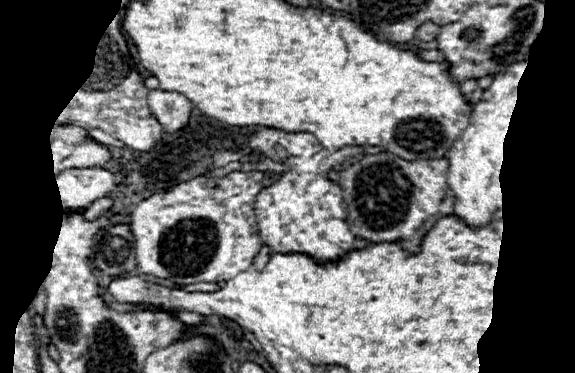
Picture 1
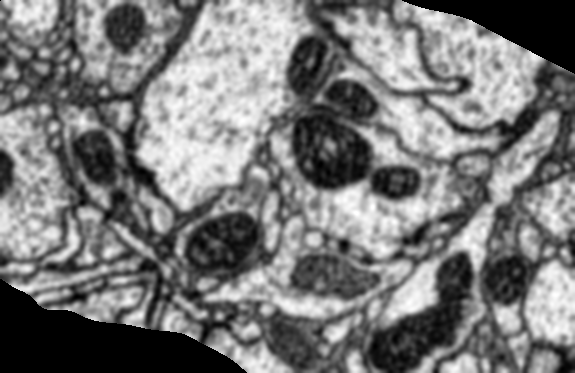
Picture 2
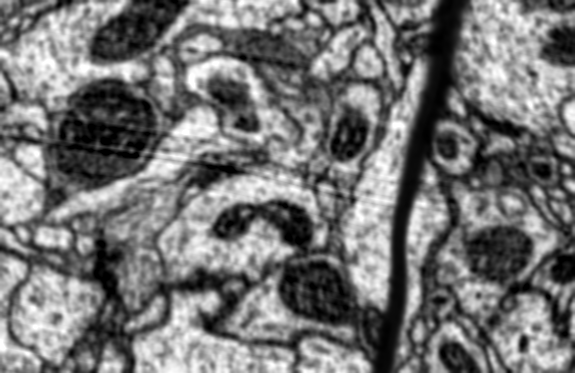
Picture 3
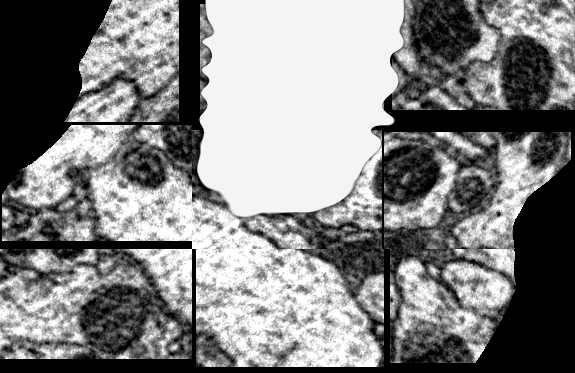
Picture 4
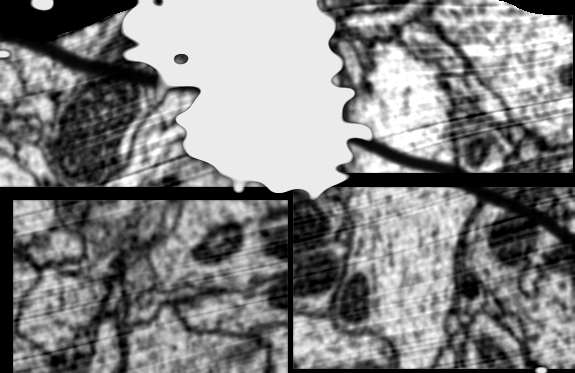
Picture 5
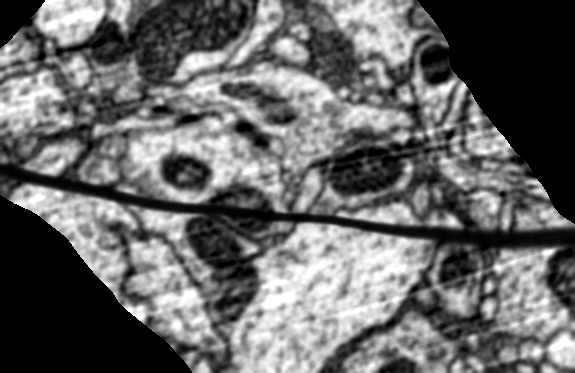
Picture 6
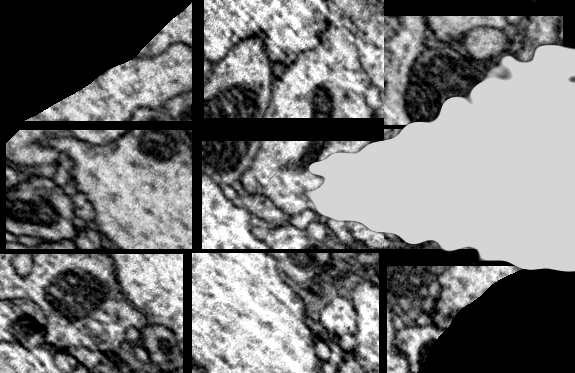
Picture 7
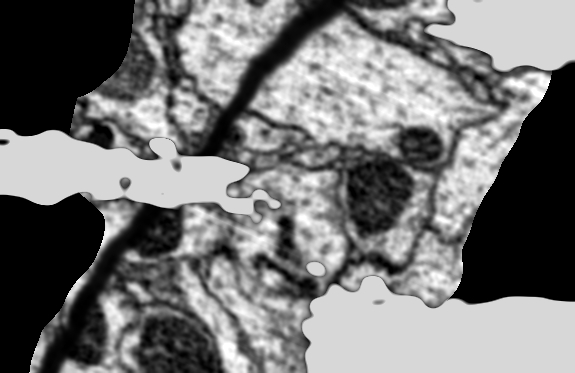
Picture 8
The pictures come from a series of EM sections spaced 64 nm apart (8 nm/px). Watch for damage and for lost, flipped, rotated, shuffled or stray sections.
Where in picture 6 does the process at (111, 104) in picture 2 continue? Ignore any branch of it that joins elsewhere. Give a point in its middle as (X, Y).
(424, 298)

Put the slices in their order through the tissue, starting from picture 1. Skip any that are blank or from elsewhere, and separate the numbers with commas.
1, 4, 8, 7, 3, 5, 6, 2

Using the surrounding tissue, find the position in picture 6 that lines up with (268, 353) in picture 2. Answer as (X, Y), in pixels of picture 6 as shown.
(355, 43)

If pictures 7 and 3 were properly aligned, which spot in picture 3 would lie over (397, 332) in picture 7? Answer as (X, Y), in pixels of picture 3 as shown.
(335, 23)

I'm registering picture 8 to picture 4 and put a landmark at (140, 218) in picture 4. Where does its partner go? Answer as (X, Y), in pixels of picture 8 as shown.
(405, 90)

